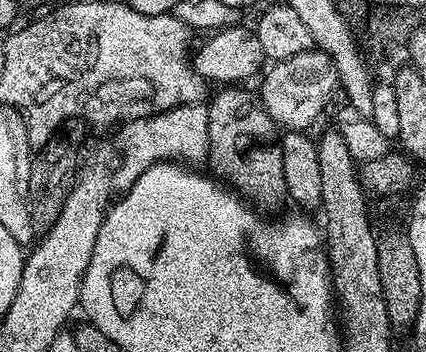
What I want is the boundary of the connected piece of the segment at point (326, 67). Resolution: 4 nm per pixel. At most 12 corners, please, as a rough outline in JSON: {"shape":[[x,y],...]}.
{"shape":[[313,46],[263,73],[260,100],[277,129],[304,132],[338,92]]}

